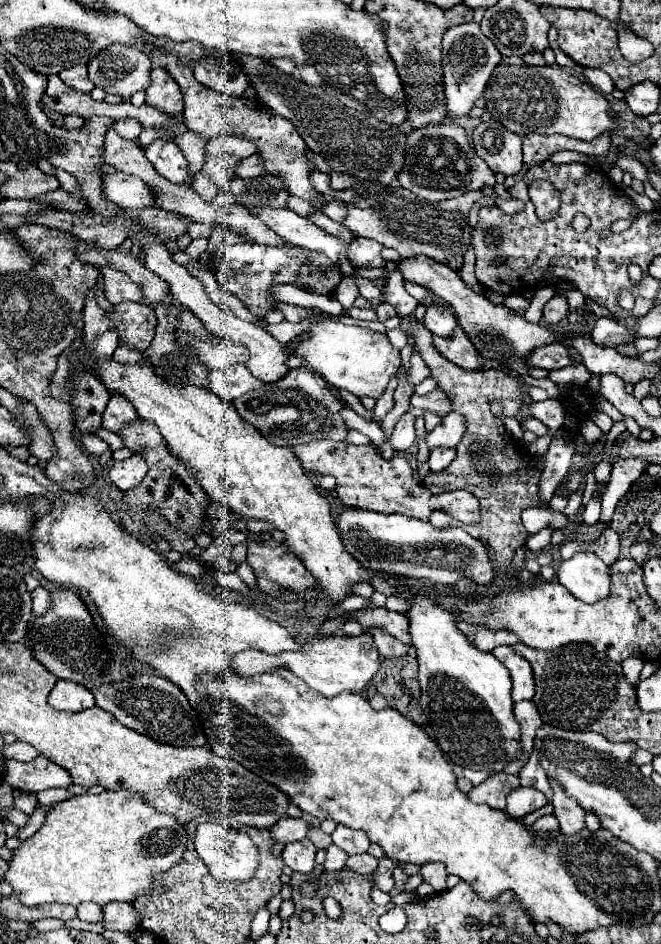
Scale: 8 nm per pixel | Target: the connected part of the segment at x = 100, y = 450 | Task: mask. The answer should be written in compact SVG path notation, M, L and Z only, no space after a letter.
M81 435L81 443L87 447L89 453L95 453L97 457L103 455L105 451L109 451L109 445L103 439L99 439L97 435Z

